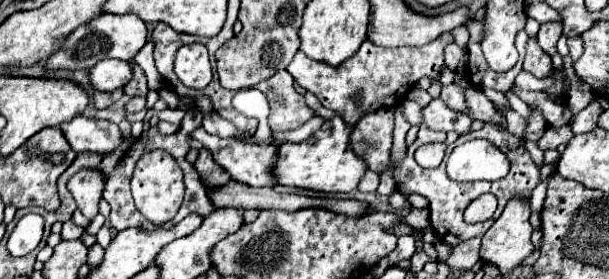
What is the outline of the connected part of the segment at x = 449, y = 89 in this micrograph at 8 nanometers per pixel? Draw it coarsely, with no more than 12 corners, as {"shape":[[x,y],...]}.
{"shape":[[447,85],[441,99],[453,111],[465,113],[465,97],[459,85]]}

